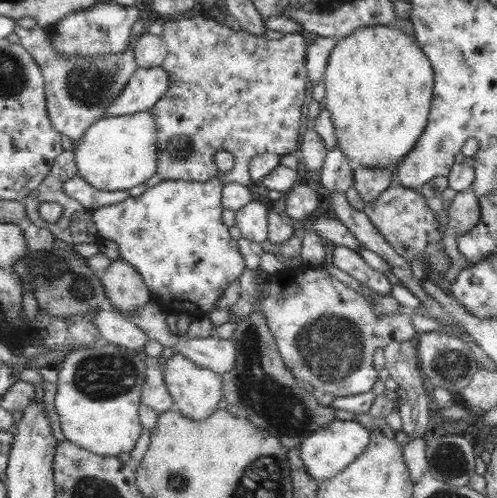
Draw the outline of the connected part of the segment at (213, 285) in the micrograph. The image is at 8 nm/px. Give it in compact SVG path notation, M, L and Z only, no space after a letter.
M187 180L162 181L149 187L139 196L131 195L125 202L101 207L94 211L99 238L111 240L119 246L120 260L133 264L137 272L144 277L153 298L164 309L177 310L175 304L181 304L181 312L187 313L189 306L197 310L197 316L207 315L213 310L215 302L223 296L223 290L231 280L243 272L243 262L239 256L239 246L229 237L227 228L221 224L223 210L223 188L221 180L206 182Z

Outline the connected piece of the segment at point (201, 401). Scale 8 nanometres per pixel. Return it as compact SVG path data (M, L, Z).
M174 353L164 363L164 378L175 400L176 409L191 419L207 419L216 410L217 402L221 400L221 374L213 372L212 369L201 368L183 353Z

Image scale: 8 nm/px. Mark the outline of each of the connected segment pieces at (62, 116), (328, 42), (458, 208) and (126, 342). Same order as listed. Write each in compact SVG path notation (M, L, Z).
M17 25L15 33L19 36L19 42L29 49L44 72L48 110L53 125L73 143L84 139L93 124L106 118L110 107L119 99L121 92L127 88L140 67L133 46L123 49L121 53L67 57L59 53L53 45L53 35L49 29L41 26L27 29Z
M317 36L305 46L305 80L313 88L324 76L324 68L328 61L329 51L338 44L338 40Z
M473 189L455 191L455 196L447 208L447 216L449 222L441 236L441 242L443 252L451 258L451 263L444 272L445 279L451 283L462 268L471 265L471 262L466 261L457 250L456 237L467 233L479 220L479 206Z
M115 309L100 310L95 318L101 336L110 344L121 345L143 354L143 346L151 340L143 328Z

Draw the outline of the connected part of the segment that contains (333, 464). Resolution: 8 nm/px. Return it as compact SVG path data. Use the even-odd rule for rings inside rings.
M333 420L324 424L311 436L307 436L298 447L301 463L307 471L307 475L319 482L335 476L350 462L359 456L369 444L369 431L361 424L352 420Z

